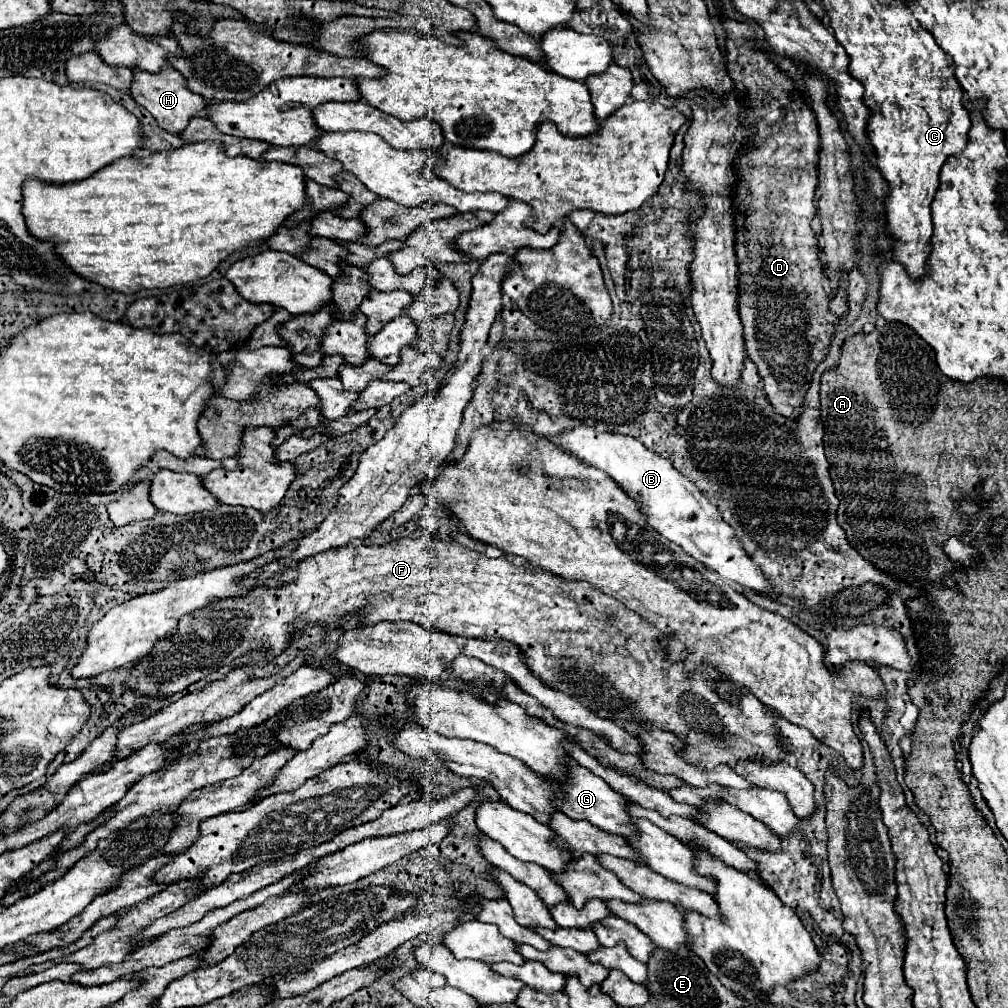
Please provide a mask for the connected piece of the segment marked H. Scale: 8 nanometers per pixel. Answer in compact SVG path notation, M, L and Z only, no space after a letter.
M164 66L162 72L158 72L158 74L134 70L130 94L140 106L144 106L156 118L160 128L164 128L166 132L172 132L172 134L180 134L194 116L206 114L206 108L210 104L204 96L190 92L190 88L186 88L186 78L180 72L176 72L172 66Z

